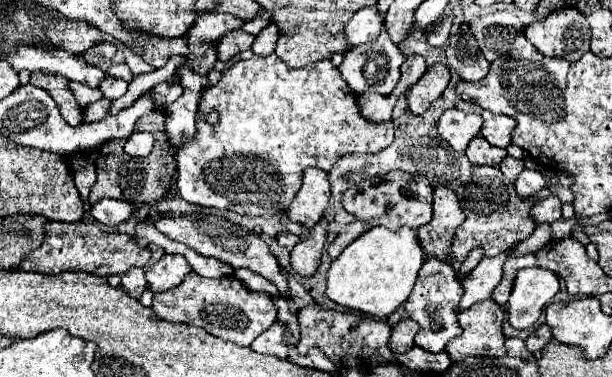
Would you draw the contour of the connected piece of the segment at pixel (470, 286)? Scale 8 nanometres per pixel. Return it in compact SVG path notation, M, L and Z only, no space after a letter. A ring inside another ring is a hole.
M510 246L506 254L498 254L494 258L482 258L480 264L462 280L464 286L464 296L460 300L460 310L470 308L476 302L488 300L498 282L502 280L502 266L508 256L512 256L516 246Z

